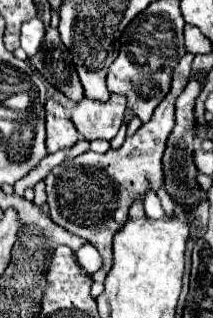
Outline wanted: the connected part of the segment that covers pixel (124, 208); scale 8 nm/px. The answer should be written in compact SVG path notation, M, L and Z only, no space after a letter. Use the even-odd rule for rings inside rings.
M186 53L180 63L176 65L174 69L174 75L172 75L172 89L170 93L164 97L164 101L156 107L152 119L148 123L142 123L140 129L132 135L132 137L126 137L124 145L120 149L108 149L106 153L94 153L94 151L86 151L78 157L74 157L72 161L64 161L62 165L54 167L46 177L44 177L44 183L46 183L46 193L48 193L48 211L50 211L50 217L54 223L58 223L60 227L64 227L66 231L86 239L88 243L92 243L100 257L102 257L102 267L92 273L92 281L94 283L104 283L106 279L106 273L110 271L110 265L112 265L112 237L114 233L122 227L122 223L128 219L128 207L134 199L142 199L144 193L148 189L154 189L158 191L158 187L164 183L164 171L162 171L162 155L164 155L164 149L166 149L166 141L174 129L174 105L176 105L176 99L178 95L182 93L182 89L186 87L188 79L190 79L190 69L192 69L192 59L194 55L192 53Z

